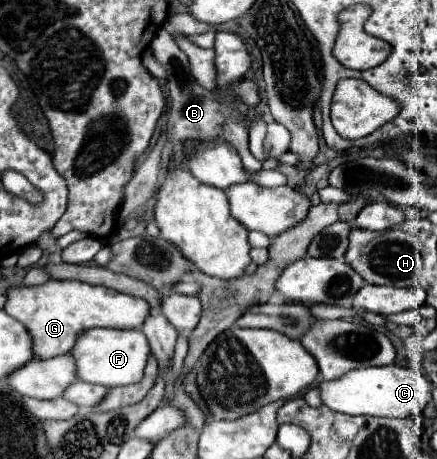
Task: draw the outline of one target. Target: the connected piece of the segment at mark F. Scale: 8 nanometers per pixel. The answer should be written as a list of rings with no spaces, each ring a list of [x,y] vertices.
[[[93,328],[79,334],[71,354],[77,362],[79,380],[87,378],[85,382],[101,384],[101,386],[127,386],[143,380],[143,370],[151,356],[151,348],[141,330]]]

